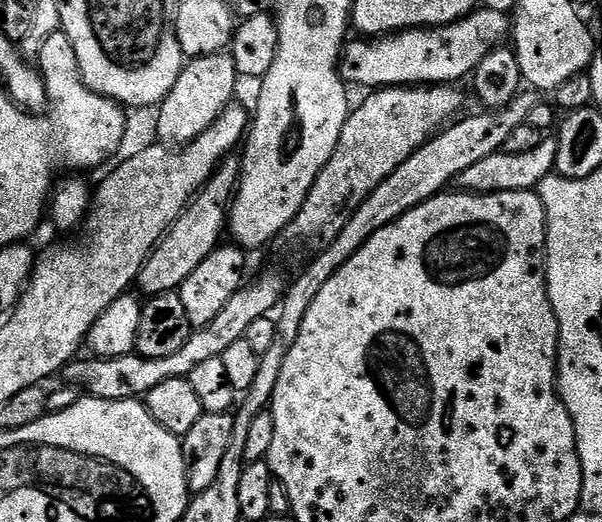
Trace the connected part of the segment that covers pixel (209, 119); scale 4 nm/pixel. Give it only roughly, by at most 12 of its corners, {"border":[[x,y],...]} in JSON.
{"border":[[231,52],[193,57],[160,102],[156,133],[189,145],[233,104]]}

